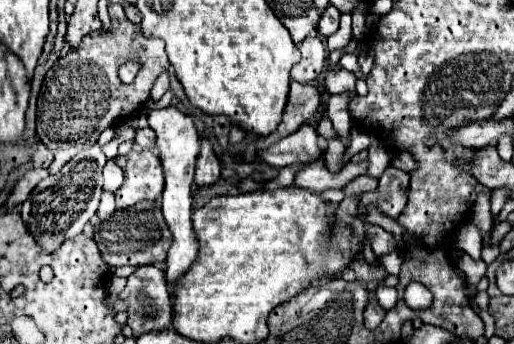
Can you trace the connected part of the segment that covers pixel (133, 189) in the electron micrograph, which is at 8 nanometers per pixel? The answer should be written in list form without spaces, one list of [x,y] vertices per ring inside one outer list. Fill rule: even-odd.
[[[132,151],[126,157],[116,157],[114,161],[124,171],[124,183],[116,191],[116,207],[118,209],[128,209],[140,201],[156,203],[160,199],[160,195],[164,191],[164,171],[162,171],[162,163],[160,163],[158,155],[154,155],[152,151],[140,151],[140,153]]]

